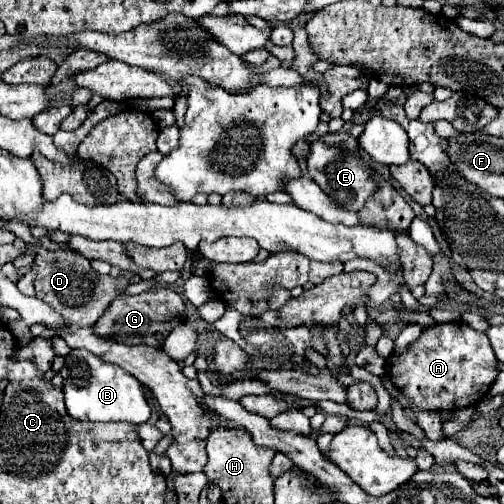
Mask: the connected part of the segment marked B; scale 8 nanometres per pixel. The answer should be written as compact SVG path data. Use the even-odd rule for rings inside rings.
M72 350L64 358L60 370L64 378L64 400L68 414L76 420L90 422L136 422L142 424L150 418L152 410L144 398L144 388L136 378L130 378L120 366L106 364L88 350Z

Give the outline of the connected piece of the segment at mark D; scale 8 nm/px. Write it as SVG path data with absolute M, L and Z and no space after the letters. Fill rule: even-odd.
M38 248L32 268L38 272L34 282L36 296L52 306L52 310L62 314L72 330L76 330L76 326L94 326L104 310L110 306L110 302L116 298L116 294L122 294L122 290L128 286L128 282L122 278L96 274L88 258L84 258L80 252L70 250Z

